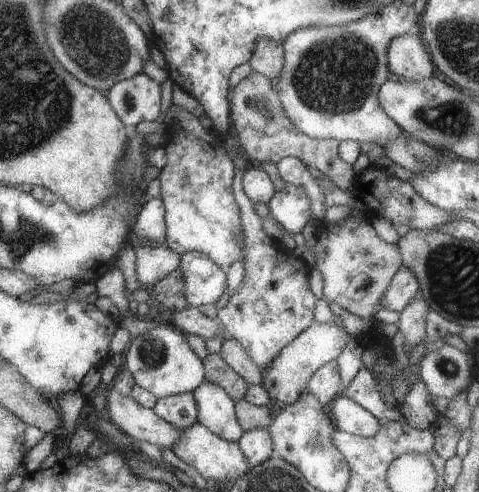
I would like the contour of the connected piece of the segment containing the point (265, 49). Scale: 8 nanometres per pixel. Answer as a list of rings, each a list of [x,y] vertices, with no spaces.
[[[268,37],[258,40],[254,54],[249,60],[254,71],[271,79],[282,74],[285,62],[286,54],[283,52],[283,43],[277,43]]]

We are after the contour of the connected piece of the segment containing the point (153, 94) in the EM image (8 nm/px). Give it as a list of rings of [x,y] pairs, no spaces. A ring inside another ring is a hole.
[[[146,73],[120,81],[107,91],[108,100],[130,128],[143,120],[158,121],[162,114],[160,86]]]

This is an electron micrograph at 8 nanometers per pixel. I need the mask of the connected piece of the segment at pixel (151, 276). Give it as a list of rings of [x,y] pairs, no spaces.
[[[140,244],[136,252],[137,279],[144,288],[151,288],[180,266],[181,254],[166,244]]]

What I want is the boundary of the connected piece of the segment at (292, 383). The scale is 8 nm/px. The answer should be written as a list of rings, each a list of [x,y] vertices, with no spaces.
[[[319,322],[311,324],[302,334],[283,348],[280,356],[271,364],[271,367],[261,370],[261,385],[269,392],[270,398],[280,400],[287,405],[294,404],[301,396],[302,391],[307,388],[310,377],[324,364],[336,359],[349,338],[350,335],[346,333],[342,325]]]

